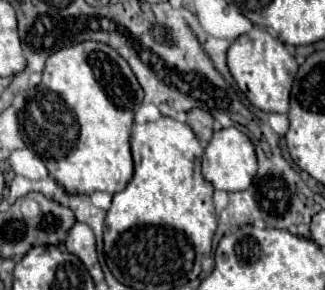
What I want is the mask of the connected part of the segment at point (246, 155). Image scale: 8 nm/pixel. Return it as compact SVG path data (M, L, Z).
M236 127L214 131L212 141L206 145L206 151L202 155L202 175L206 181L214 185L214 189L244 191L252 183L256 169L258 169L256 153L254 153L254 145L248 139L248 135L244 135Z

